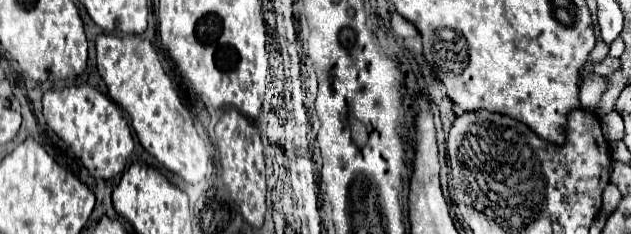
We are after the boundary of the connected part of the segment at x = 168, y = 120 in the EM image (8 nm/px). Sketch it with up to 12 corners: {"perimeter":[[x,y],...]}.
{"perimeter":[[101,33],[97,69],[161,165],[213,173],[151,41]]}

